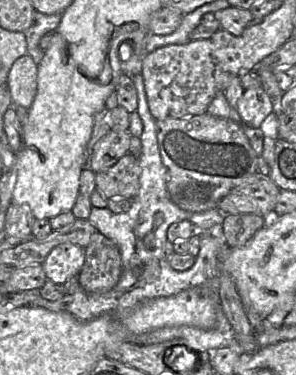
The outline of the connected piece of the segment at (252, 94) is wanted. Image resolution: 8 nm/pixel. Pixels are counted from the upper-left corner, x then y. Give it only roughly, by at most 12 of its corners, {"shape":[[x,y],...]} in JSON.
{"shape":[[263,87],[245,89],[237,111],[246,124],[260,128],[275,112]]}

